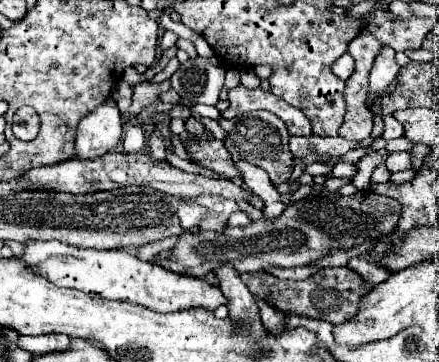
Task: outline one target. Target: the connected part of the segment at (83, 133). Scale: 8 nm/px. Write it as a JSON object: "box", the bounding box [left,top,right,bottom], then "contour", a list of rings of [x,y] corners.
{"box":[76,105,122,159],"contour":[[[100,105],[80,121],[76,133],[76,157],[96,159],[112,151],[122,137],[122,121],[118,107]]]}

